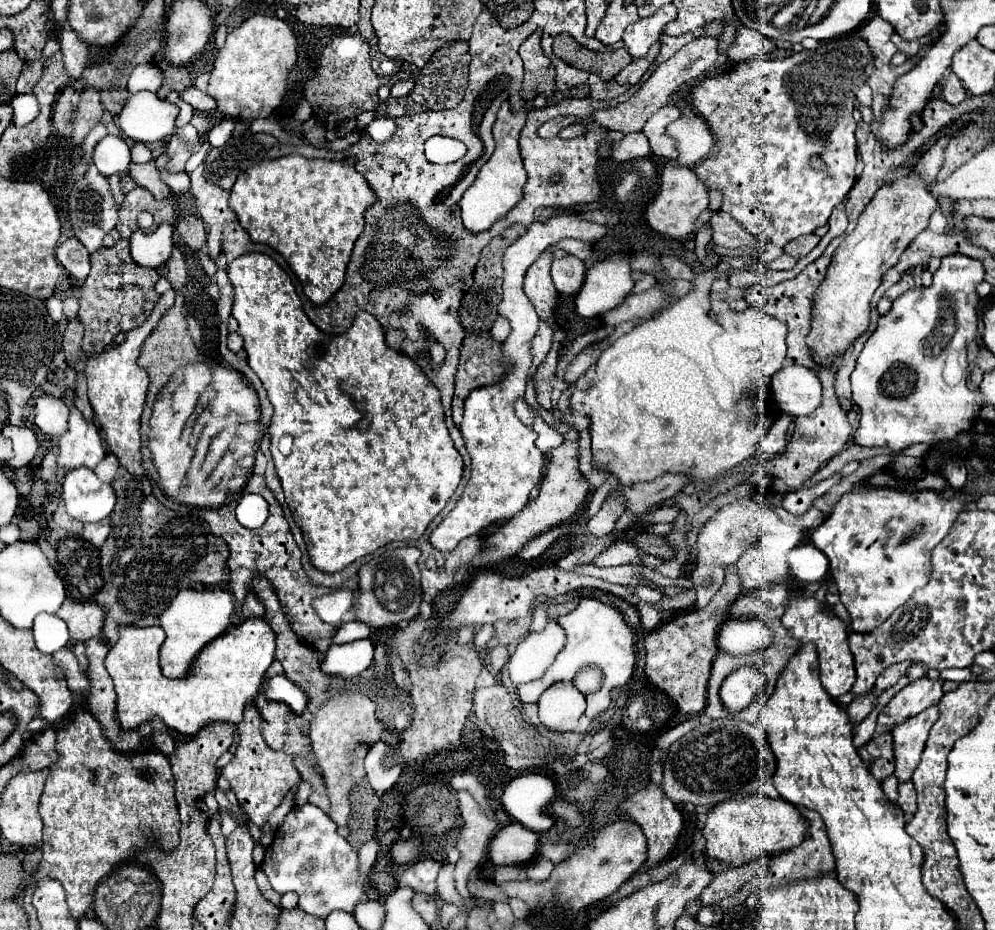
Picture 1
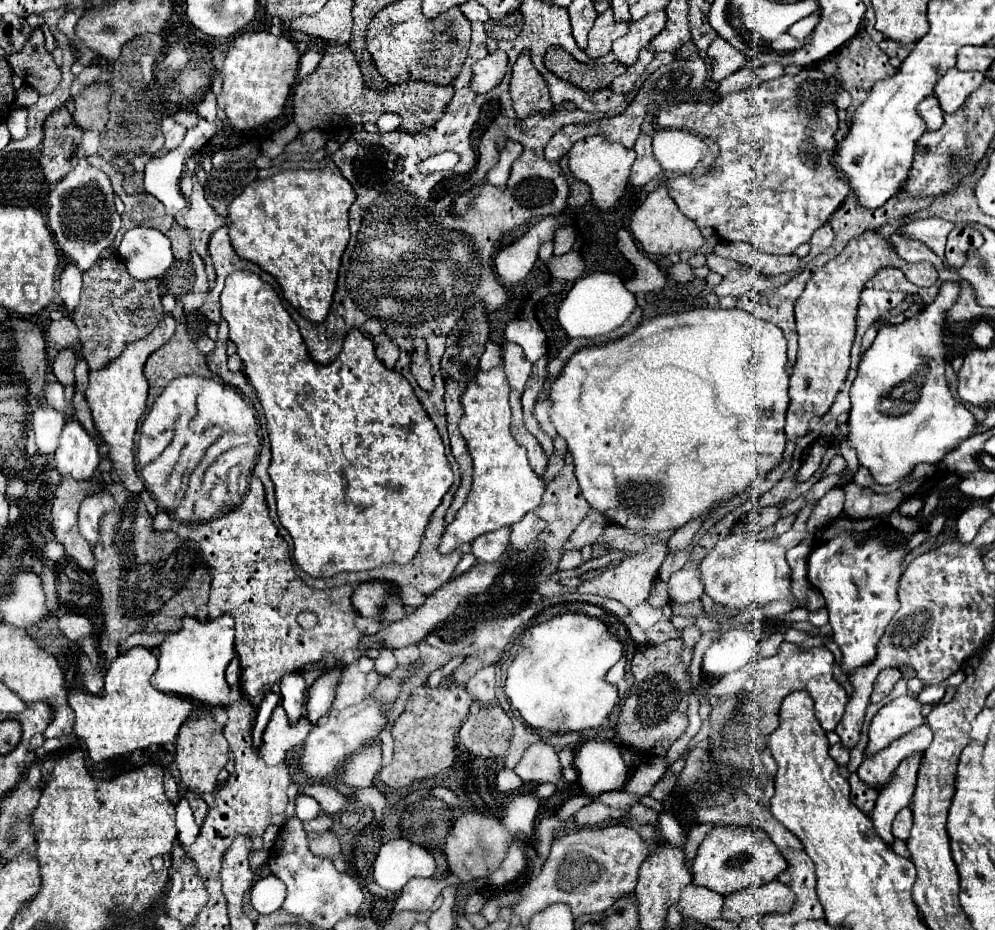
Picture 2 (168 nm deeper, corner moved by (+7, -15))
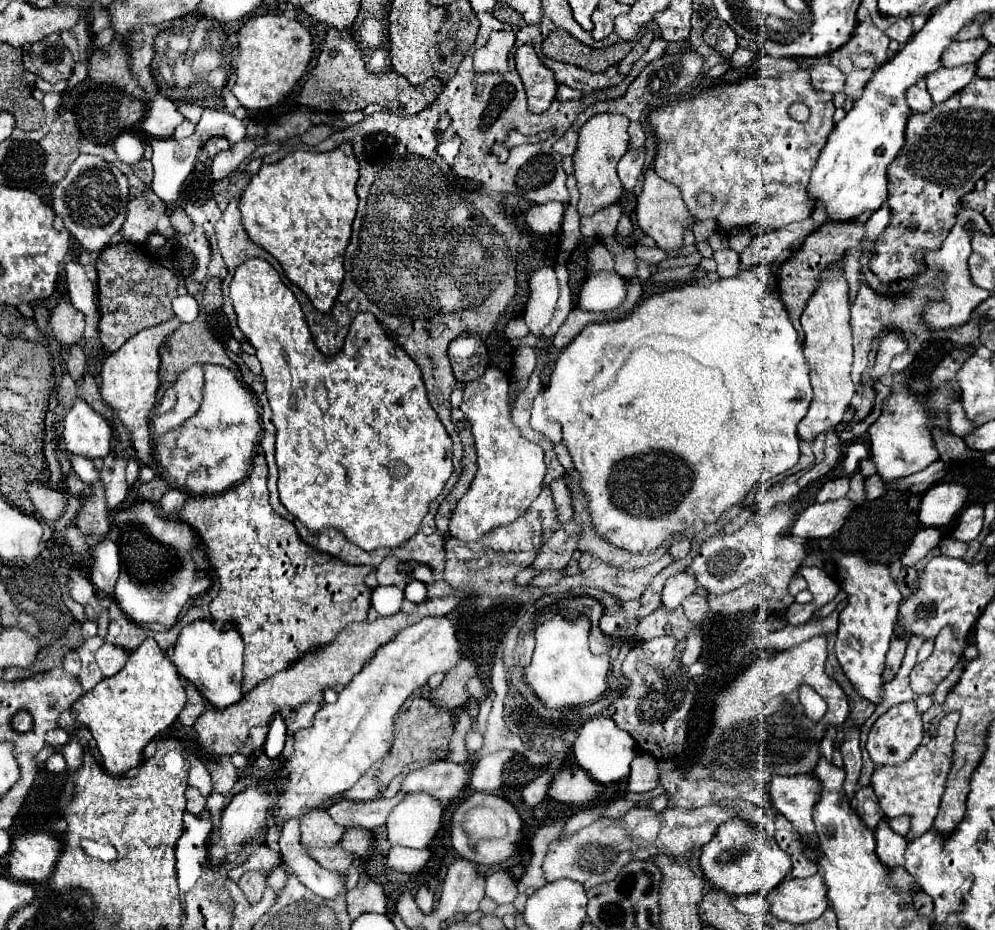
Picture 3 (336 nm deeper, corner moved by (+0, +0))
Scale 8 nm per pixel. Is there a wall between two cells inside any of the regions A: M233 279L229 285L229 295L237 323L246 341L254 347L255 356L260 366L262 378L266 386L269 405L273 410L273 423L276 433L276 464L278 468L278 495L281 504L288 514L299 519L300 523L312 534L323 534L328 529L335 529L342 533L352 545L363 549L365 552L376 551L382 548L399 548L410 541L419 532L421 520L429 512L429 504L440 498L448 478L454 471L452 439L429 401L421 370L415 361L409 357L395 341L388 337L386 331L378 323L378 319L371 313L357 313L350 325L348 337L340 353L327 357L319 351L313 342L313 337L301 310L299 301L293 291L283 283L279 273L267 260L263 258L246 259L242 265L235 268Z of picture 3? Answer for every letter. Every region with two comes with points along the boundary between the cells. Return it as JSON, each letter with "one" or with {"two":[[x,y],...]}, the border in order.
{"A":"one"}

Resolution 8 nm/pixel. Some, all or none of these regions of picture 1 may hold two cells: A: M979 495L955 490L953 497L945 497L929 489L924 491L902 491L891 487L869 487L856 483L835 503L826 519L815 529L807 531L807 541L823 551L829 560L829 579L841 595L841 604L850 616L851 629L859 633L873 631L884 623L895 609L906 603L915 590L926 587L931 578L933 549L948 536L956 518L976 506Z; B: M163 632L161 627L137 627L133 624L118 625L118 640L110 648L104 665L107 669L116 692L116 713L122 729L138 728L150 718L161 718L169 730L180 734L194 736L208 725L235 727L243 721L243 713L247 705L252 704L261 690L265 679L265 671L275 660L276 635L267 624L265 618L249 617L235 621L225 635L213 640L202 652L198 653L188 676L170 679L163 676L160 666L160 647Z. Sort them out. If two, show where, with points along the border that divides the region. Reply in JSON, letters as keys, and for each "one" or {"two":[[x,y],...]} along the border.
{"A":"one","B":"one"}

